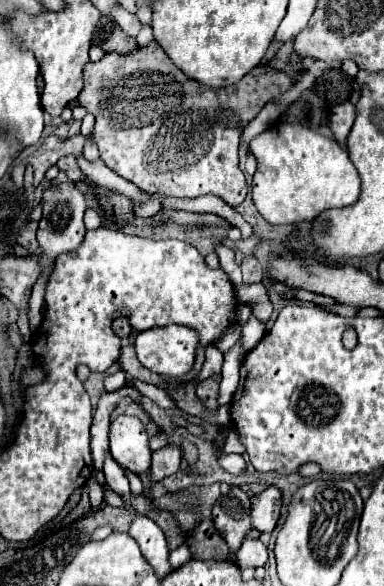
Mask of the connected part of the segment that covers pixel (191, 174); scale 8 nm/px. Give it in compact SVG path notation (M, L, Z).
M156 41L138 47L130 55L106 53L100 61L84 67L84 89L78 95L78 105L94 115L94 141L102 161L138 189L156 195L194 199L214 193L226 203L242 203L248 185L238 167L238 143L244 127L260 113L260 109L280 93L290 89L290 77L268 65L258 65L244 79L226 87L206 87L186 77Z

